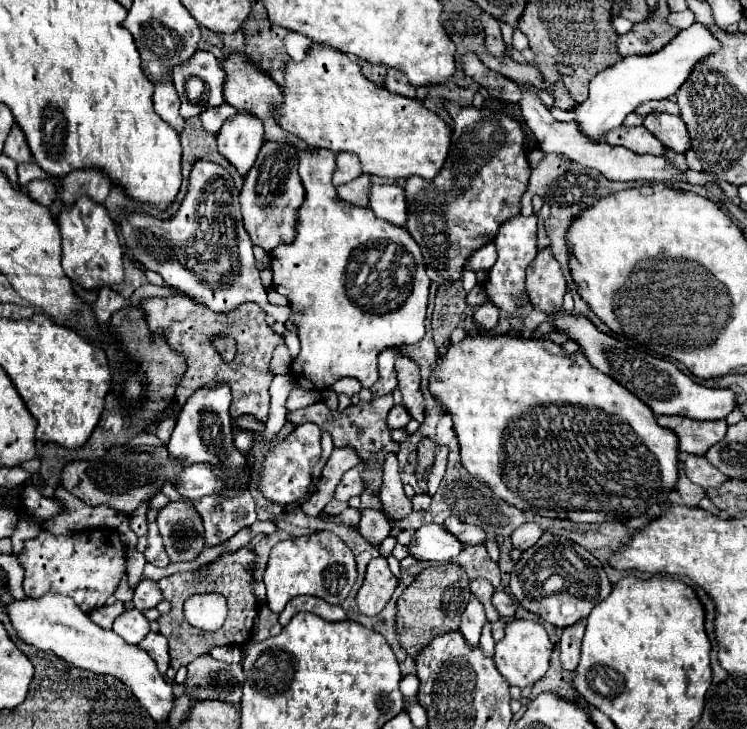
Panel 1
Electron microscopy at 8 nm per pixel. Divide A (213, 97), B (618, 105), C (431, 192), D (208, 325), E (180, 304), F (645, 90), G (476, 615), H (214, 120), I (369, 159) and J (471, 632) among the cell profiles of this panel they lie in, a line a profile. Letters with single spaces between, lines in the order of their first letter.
A
B F
C
D E
G J
H
I

